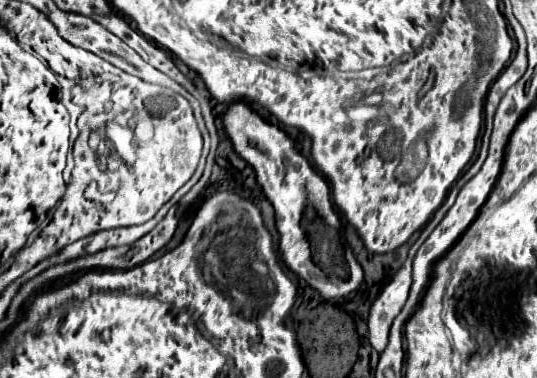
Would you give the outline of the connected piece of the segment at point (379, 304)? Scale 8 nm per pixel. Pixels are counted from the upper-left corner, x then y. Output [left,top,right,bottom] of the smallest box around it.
[368,258,412,352]

